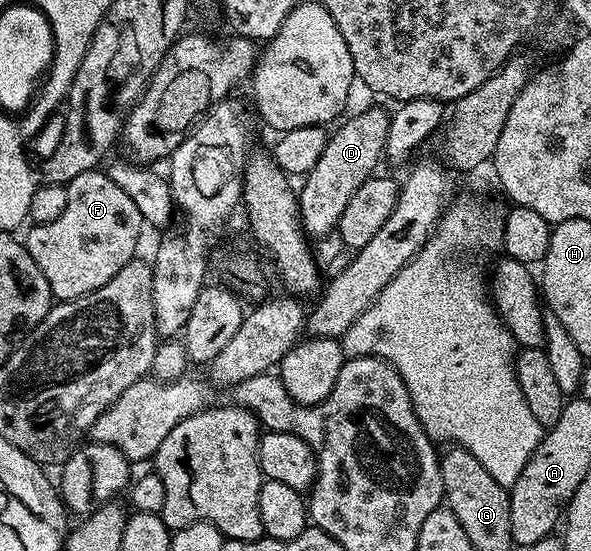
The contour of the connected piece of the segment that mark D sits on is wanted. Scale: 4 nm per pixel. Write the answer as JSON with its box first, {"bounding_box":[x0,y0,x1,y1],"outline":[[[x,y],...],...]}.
{"bounding_box":[298,108,391,237],"outline":[[[367,108],[356,114],[352,120],[344,119],[339,129],[327,137],[325,150],[321,150],[321,158],[313,170],[302,177],[303,189],[298,189],[299,217],[303,223],[304,233],[308,237],[327,236],[336,231],[341,214],[345,214],[345,206],[349,206],[349,198],[357,194],[361,184],[376,175],[379,160],[384,159],[385,138],[389,134],[391,117],[388,109]]]}

